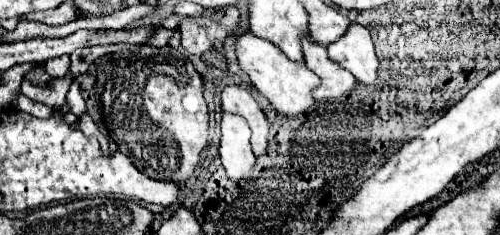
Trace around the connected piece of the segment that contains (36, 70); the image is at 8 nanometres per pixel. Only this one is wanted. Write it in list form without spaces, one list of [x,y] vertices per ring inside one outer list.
[[[35,63],[35,65],[23,75],[23,79],[31,81],[33,85],[39,85],[39,87],[49,87],[49,85],[55,81],[55,77],[51,77],[51,75],[45,71],[43,63]]]

